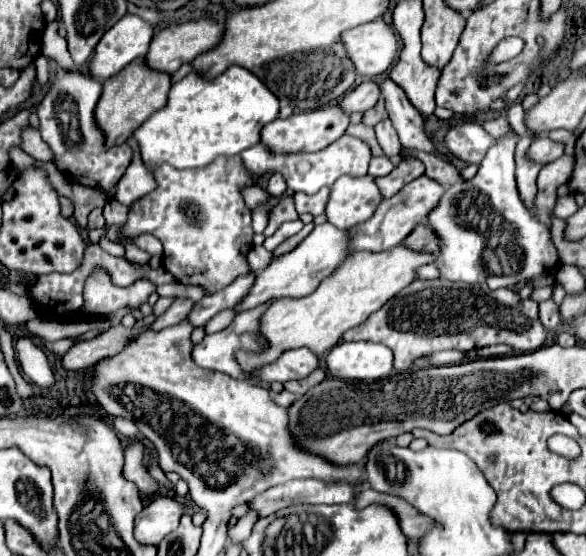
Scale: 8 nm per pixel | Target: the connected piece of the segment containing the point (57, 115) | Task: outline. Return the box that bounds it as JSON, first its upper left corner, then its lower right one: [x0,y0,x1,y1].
[38,72,134,192]

